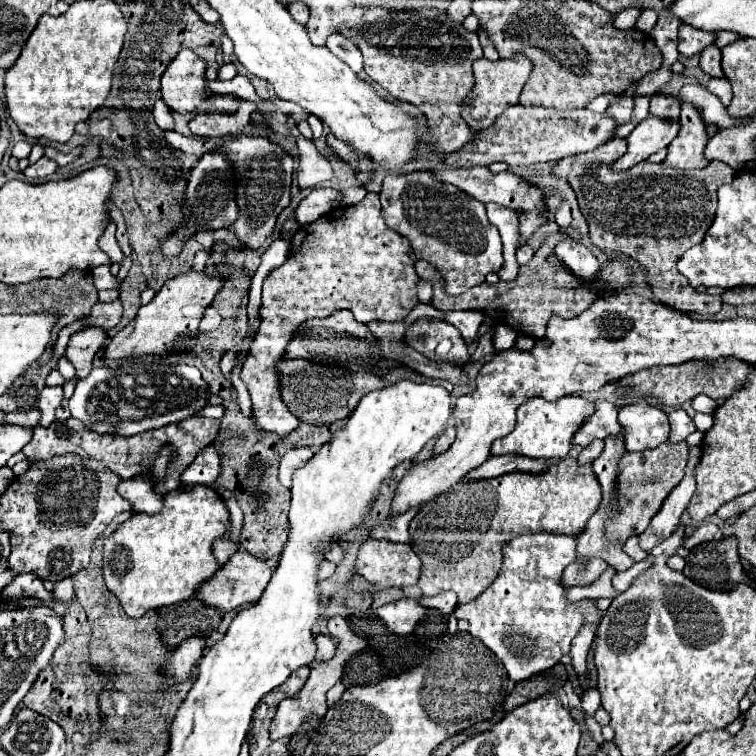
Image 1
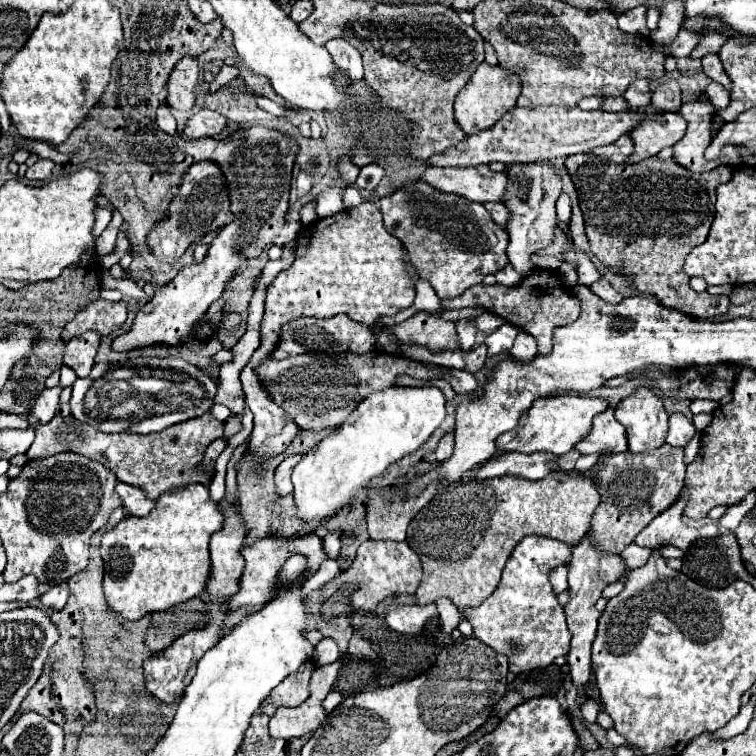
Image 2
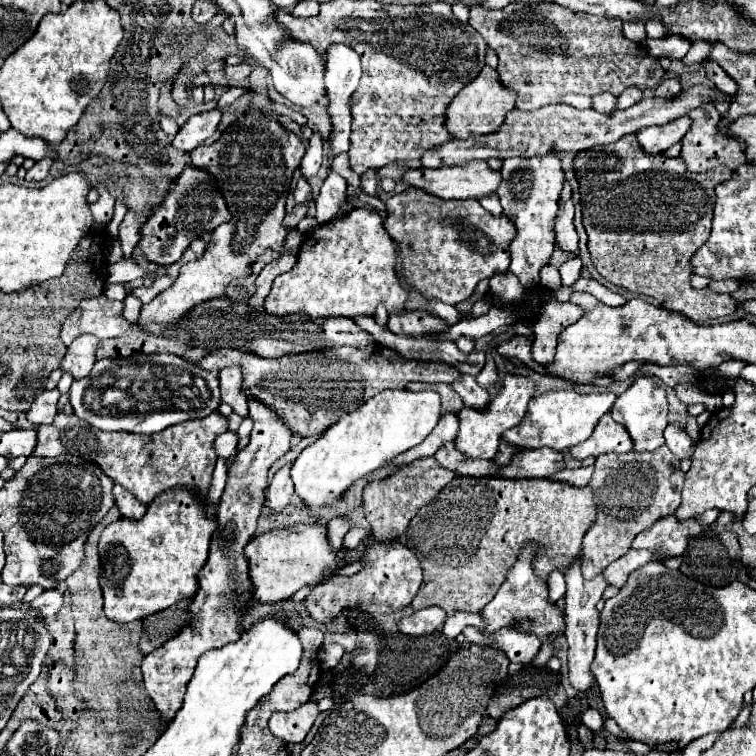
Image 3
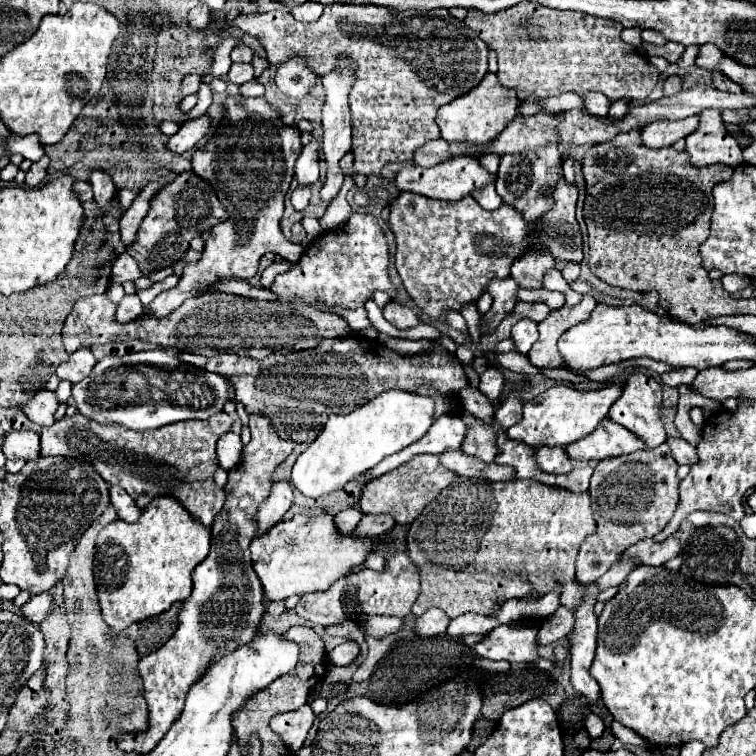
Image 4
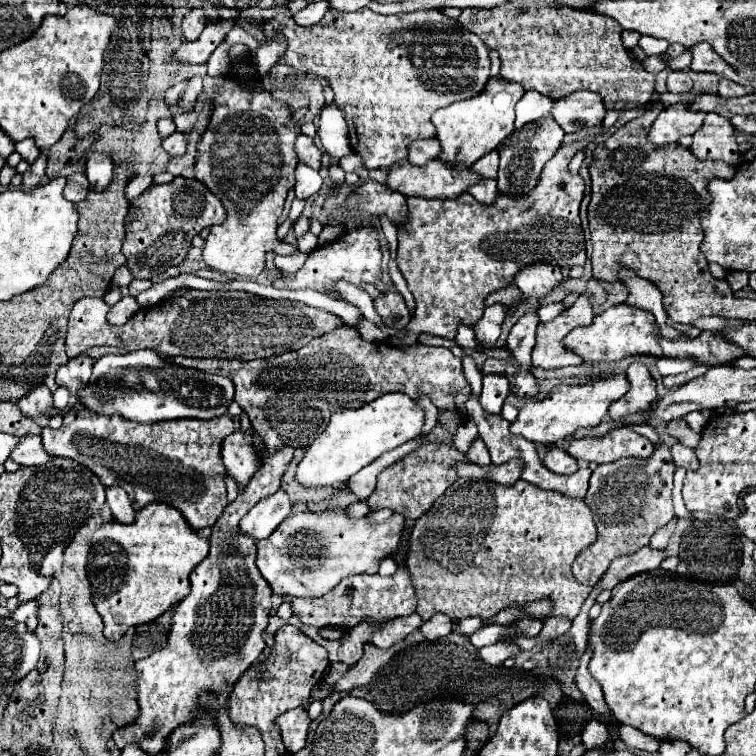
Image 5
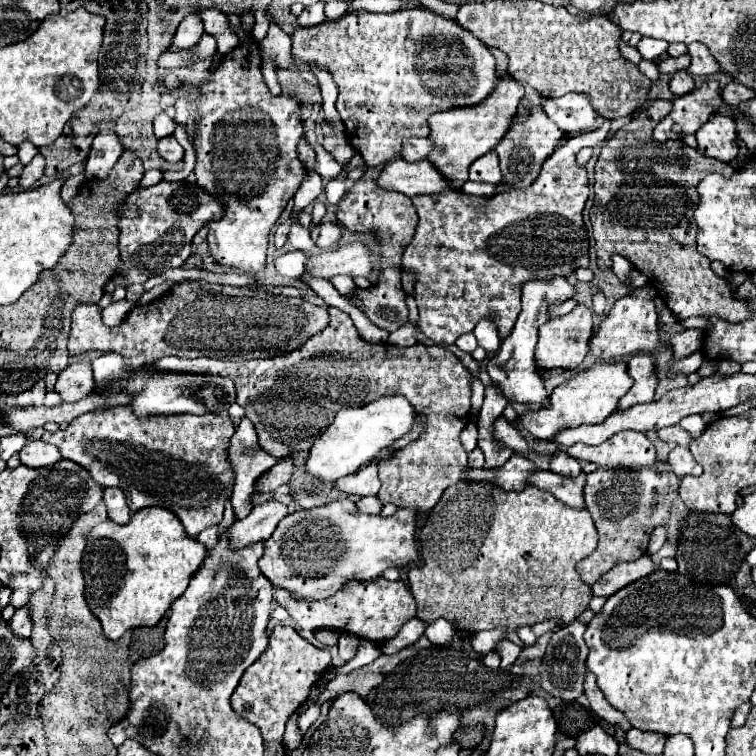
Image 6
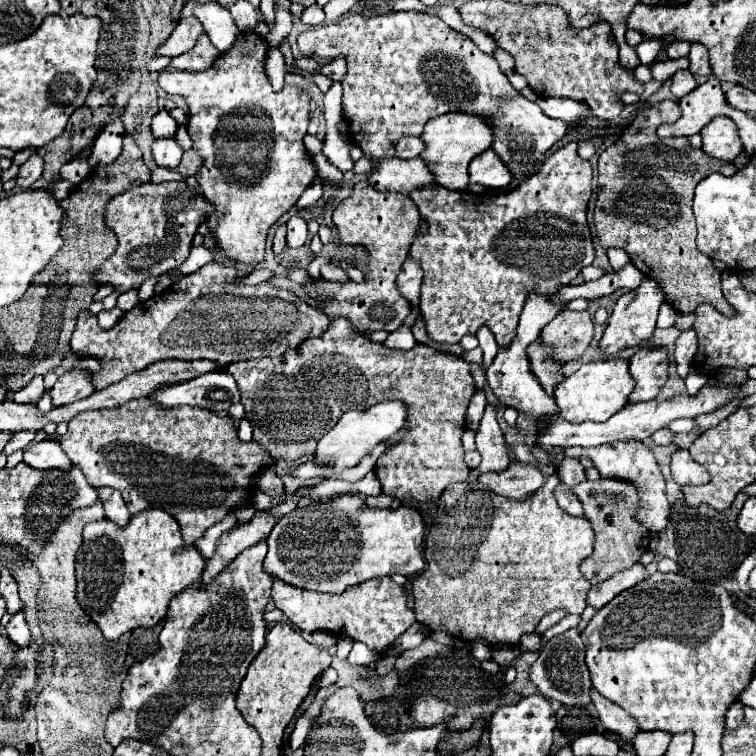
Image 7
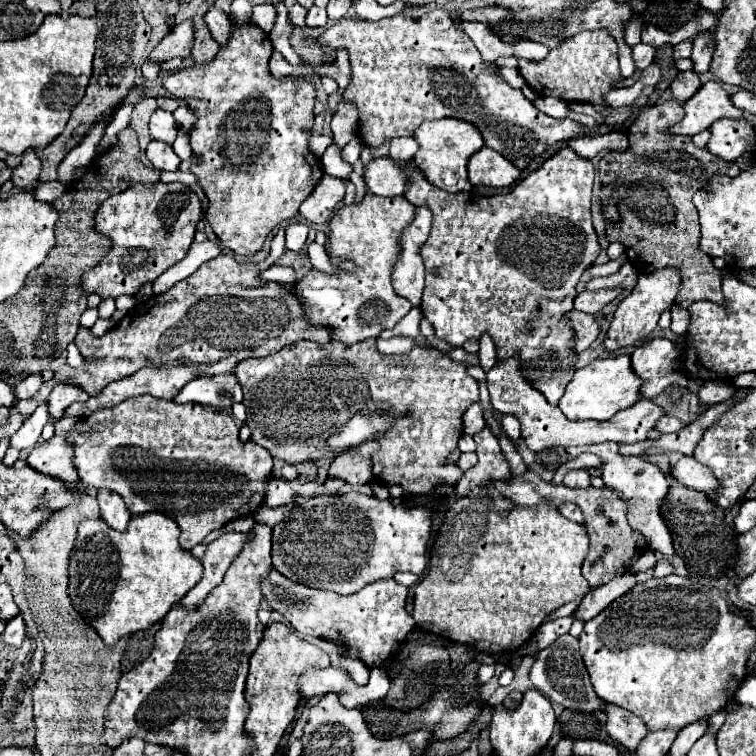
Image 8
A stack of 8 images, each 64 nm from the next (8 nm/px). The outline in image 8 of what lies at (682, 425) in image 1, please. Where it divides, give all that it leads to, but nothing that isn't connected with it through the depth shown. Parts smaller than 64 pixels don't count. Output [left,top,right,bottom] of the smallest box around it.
[672,456,718,492]

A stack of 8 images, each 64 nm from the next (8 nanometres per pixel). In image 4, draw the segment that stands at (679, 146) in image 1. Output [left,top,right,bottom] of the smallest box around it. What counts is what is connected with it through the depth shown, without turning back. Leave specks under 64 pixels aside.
[686,108,744,168]

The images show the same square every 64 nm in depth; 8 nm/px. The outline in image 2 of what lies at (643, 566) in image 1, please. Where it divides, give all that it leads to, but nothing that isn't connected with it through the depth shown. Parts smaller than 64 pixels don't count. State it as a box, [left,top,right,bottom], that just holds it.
[602,570,631,599]

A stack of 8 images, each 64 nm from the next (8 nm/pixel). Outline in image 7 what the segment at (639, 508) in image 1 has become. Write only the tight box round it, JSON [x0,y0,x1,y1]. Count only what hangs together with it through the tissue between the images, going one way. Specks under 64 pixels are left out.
[574,480,650,584]

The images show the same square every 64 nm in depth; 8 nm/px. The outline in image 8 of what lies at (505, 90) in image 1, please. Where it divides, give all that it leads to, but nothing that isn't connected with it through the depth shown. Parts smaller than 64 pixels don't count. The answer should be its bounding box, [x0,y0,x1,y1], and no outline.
[414,118,484,192]

